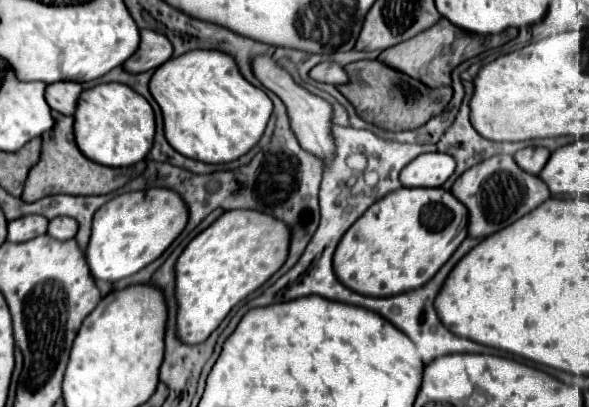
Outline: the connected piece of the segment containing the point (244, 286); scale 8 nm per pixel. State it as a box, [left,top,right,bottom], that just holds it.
[176,212,290,344]

